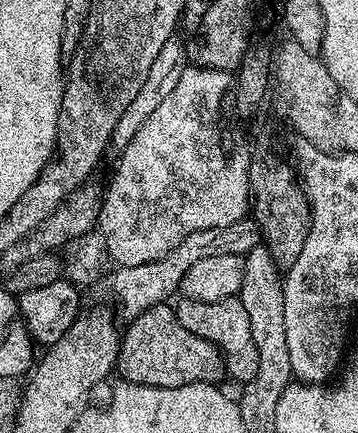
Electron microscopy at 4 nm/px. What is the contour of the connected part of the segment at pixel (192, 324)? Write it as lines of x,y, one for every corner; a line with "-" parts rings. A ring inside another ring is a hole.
181,297
179,301
174,309
182,328
194,332
194,336
202,336
202,340
210,340
210,344
220,349
227,377
232,377
237,384
254,380
258,373
258,347
254,345
254,335
250,332
250,316
246,316
246,308
242,308
239,297
213,302

